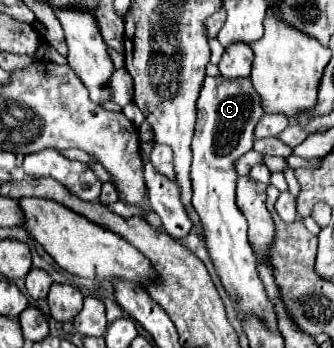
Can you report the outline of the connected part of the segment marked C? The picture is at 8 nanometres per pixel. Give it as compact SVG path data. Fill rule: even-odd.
M207 76L197 100L197 124L193 136L193 206L199 212L203 224L203 238L215 270L231 296L233 304L243 312L259 314L269 328L277 328L277 316L265 288L257 276L257 262L247 238L247 222L241 210L235 206L235 182L237 170L235 162L253 148L253 128L265 114L261 110L261 96L253 90L249 78L211 78Z

